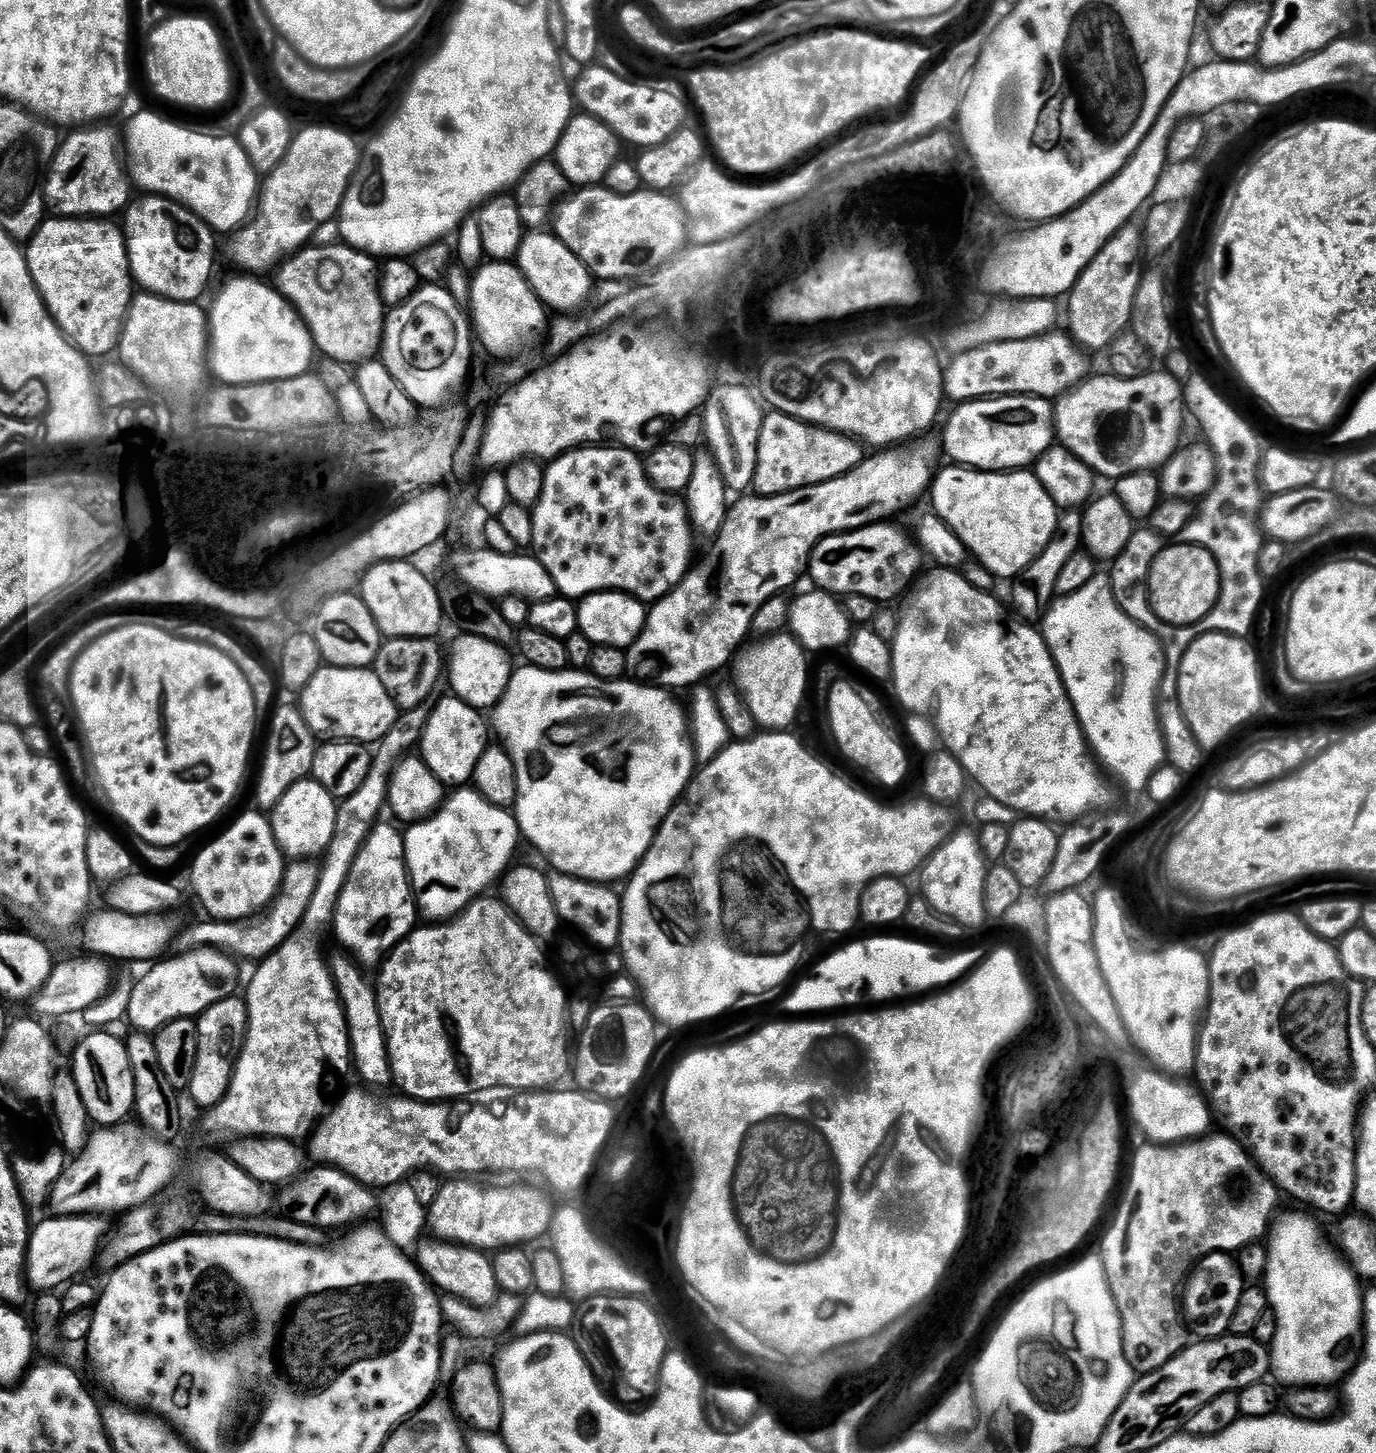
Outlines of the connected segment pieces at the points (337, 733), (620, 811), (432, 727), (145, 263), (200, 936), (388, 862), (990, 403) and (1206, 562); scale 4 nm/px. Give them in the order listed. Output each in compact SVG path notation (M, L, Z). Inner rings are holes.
M321 667L299 696L299 711L313 733L320 738L379 742L390 729L396 727L398 709L394 698L386 694L386 686L382 686L371 667Z
M520 666L513 671L508 688L504 692L503 698L500 703L496 705L494 709L494 715L496 715L496 724L494 720L494 730L500 734L504 739L503 745L506 747L506 751L512 756L514 762L514 768L516 769L516 777L518 778L518 794L516 795L516 802L514 805L514 815L516 817L516 823L520 826L521 837L525 841L529 840L536 848L542 848L545 850L544 856L552 863L551 867L558 872L565 872L568 876L576 876L579 880L595 880L597 882L613 882L612 880L623 881L625 878L631 877L632 873L636 871L637 864L643 860L644 855L648 852L648 848L652 845L652 841L656 834L656 829L668 815L668 811L671 810L673 804L677 799L684 795L684 789L688 787L688 781L692 779L694 775L694 748L690 743L690 732L686 727L686 712L680 709L680 704L675 700L671 691L665 690L659 686L649 686L644 682L633 682L628 678L605 680L592 674L588 670L565 670L562 672L547 672L546 670L538 670L537 668L530 668L527 666Z
M448 694L445 700L437 699L430 718L426 722L424 731L420 733L420 743L418 745L418 755L420 759L426 762L426 766L433 774L440 779L441 784L445 786L464 786L464 784L473 779L476 774L476 767L482 758L482 754L490 747L488 740L488 730L490 734L490 724L484 721L485 713L481 709L470 706L464 700L460 700L455 694Z
M144 194L141 197L141 200L133 199L122 216L133 281L139 287L141 284L145 293L165 296L167 300L187 304L199 301L212 280L217 237L202 217L183 204L177 204L167 196Z
M292 862L285 867L284 880L280 883L280 891L276 899L261 911L255 918L247 920L212 920L208 924L196 924L184 933L179 933L180 948L193 950L197 948L214 948L227 953L241 961L259 962L282 947L287 940L303 925L304 916L308 913L310 898L314 898L314 890L318 890L320 868L312 862Z
M377 822L373 824L372 831L364 840L358 850L350 874L346 878L344 888L340 892L340 897L336 903L336 914L334 917L334 929L336 936L341 940L343 947L361 965L375 965L383 961L384 957L400 944L417 927L418 909L416 898L412 890L412 880L408 876L408 866L404 863L404 832L396 829L395 823L384 824Z
M993 396L961 403L944 428L944 448L953 465L979 468L981 472L1010 472L1035 465L1040 455L1054 444L1054 408L1043 396Z
M1188 531L1183 533L1182 540L1188 548L1168 548L1159 544L1146 566L1148 574L1138 576L1136 582L1142 586L1146 608L1152 608L1162 624L1166 618L1174 620L1174 644L1185 652L1193 640L1214 632L1214 602L1222 604L1224 592L1216 592L1220 570L1212 550L1202 550L1202 540L1196 540Z

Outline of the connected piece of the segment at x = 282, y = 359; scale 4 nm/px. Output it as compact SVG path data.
M240 274L237 280L232 280L220 293L216 296L216 301L212 304L212 312L210 308L210 372L217 376L228 376L228 380L263 380L267 382L264 376L284 376L285 378L294 378L295 376L303 376L309 371L308 368L312 364L312 352L314 353L314 345L312 335L308 333L308 327L304 325L300 318L300 313L280 295L279 291L271 283L263 284L263 279L253 278L248 274Z

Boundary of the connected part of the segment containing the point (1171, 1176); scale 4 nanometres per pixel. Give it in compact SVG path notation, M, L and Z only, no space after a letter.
M1212 1135L1171 1146L1148 1142L1143 1145L1145 1148L1138 1149L1132 1160L1132 1177L1127 1177L1122 1192L1127 1200L1124 1200L1120 1220L1112 1229L1112 1235L1102 1241L1104 1273L1118 1306L1124 1353L1136 1374L1158 1370L1185 1348L1186 1328L1182 1323L1178 1293L1196 1261L1211 1252L1236 1254L1264 1231L1265 1235L1277 1215L1278 1189L1252 1159L1248 1149L1231 1135Z

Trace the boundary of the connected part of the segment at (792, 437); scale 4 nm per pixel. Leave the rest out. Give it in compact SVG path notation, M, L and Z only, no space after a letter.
M773 411L771 415L764 416L760 440L754 449L756 473L752 476L752 488L761 496L777 496L833 480L854 470L854 466L865 459L865 449L853 437L806 424L779 411Z

